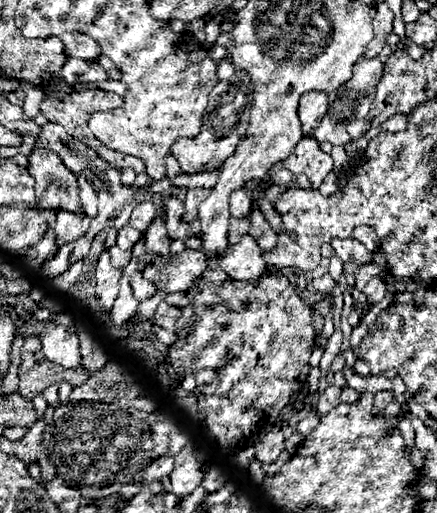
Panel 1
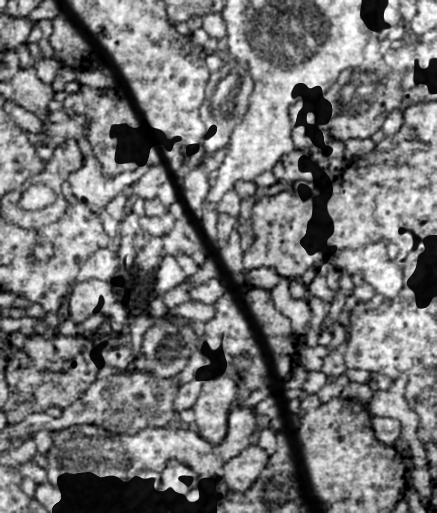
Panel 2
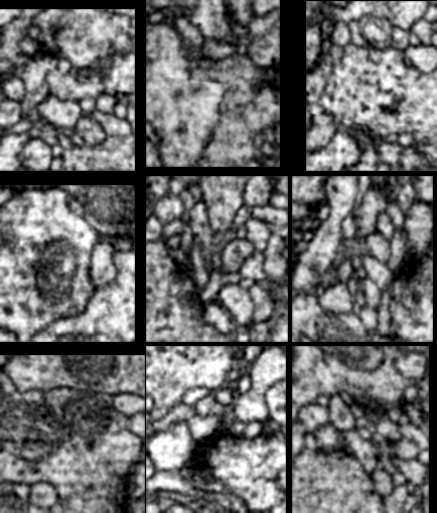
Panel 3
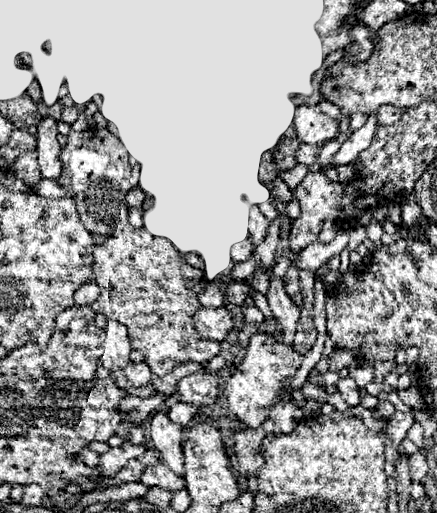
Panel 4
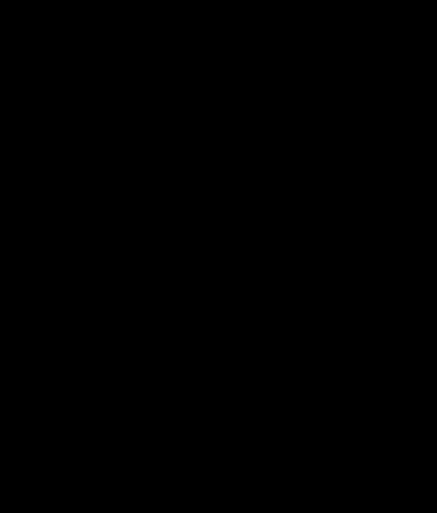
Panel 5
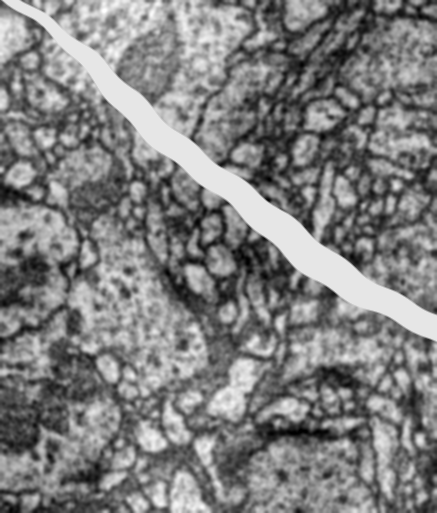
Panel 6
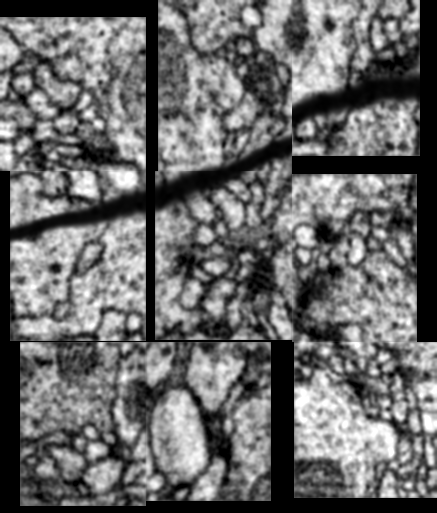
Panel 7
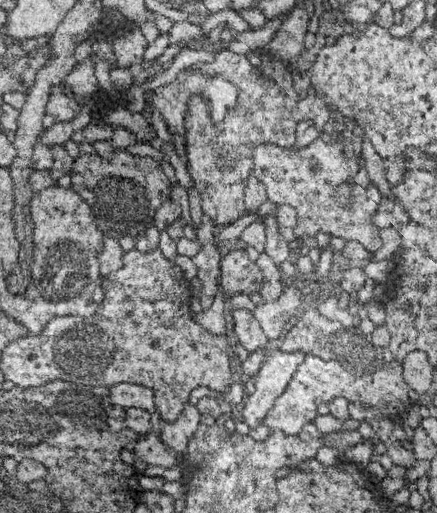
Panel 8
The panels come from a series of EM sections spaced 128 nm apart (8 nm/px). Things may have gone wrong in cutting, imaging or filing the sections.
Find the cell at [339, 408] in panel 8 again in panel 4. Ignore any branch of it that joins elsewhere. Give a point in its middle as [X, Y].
[350, 392]

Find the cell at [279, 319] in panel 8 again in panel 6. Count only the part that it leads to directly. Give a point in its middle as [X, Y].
[227, 315]

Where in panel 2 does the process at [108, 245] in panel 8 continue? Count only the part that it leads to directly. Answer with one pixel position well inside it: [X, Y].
[90, 297]

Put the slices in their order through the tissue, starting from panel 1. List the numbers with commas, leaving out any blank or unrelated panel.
1, 2, 7, 4, 6, 3, 8

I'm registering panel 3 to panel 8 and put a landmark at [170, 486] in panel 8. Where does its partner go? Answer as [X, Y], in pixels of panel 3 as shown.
[157, 485]

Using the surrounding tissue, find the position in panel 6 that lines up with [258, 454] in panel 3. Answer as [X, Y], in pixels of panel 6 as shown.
[232, 443]

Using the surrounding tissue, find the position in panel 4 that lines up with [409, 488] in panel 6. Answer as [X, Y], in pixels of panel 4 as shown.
[423, 477]

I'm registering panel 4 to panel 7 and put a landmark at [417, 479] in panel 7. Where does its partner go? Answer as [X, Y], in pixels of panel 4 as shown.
[433, 508]

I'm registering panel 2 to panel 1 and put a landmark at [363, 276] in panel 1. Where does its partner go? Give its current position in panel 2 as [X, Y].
[361, 279]

